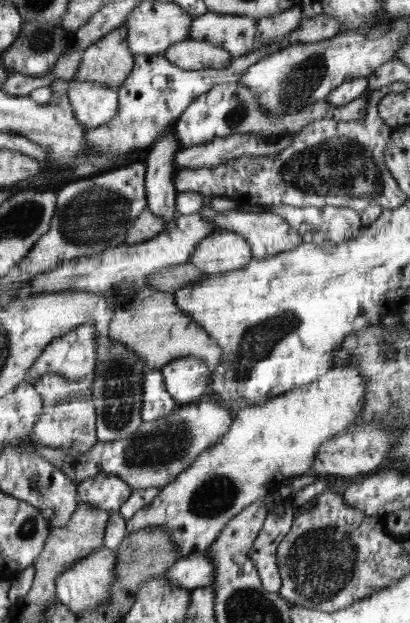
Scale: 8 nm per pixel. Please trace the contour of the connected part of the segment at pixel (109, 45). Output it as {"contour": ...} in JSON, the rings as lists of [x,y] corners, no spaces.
{"contour":[[[122,25],[85,49],[74,78],[104,83],[117,91],[133,71],[135,62],[136,56],[129,49],[128,33]]]}

